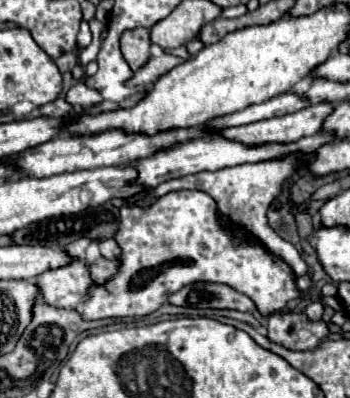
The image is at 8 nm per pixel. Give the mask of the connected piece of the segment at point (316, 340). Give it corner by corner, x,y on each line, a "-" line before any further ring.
271,313
267,337
293,351
317,349
329,335
329,325
319,319
311,321
305,313

